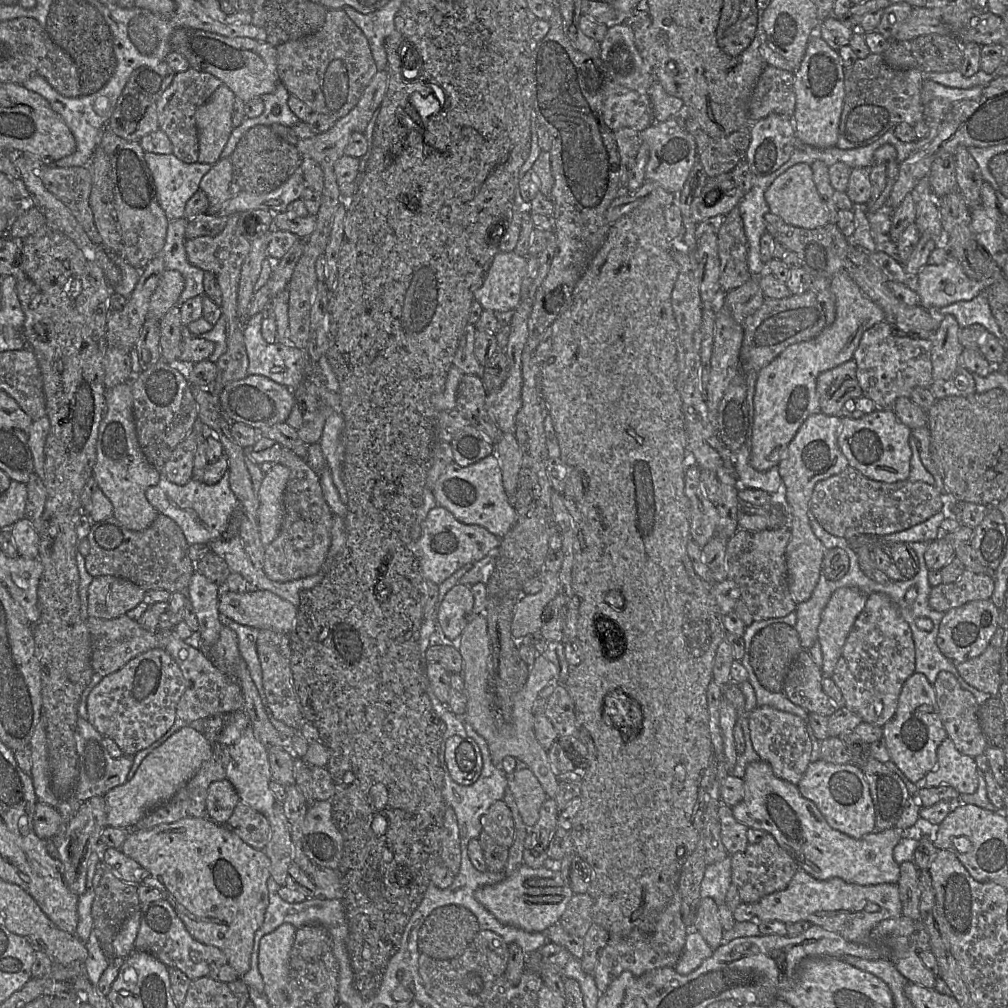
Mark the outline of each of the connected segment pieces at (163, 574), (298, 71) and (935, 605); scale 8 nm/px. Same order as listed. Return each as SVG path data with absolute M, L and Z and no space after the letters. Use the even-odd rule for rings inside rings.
M158 514L153 523L143 531L132 531L125 528L113 516L94 522L86 538L90 545L89 554L85 557L87 572L93 576L113 575L135 583L140 588L148 590L166 590L170 593L186 593L191 577L197 570L195 562L188 556L189 544L180 527L170 518Z
M328 9L323 26L313 34L276 47L279 80L313 112L338 120L359 101L378 71L367 38L342 9Z
M966 569L957 581L932 587L929 605L936 611L946 613L971 601L989 600L993 592L993 575Z

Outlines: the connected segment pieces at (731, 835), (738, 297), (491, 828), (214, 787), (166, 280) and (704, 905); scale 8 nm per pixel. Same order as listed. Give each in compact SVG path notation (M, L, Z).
M721 803L718 809L720 821L721 841L729 855L743 852L749 845L747 840L747 826L738 822L732 813L731 808Z
M753 277L743 286L725 293L725 301L734 319L743 324L766 299L757 277Z
M504 800L494 802L480 821L483 830L498 844L506 848L513 844L515 824L512 812Z
M228 779L212 782L207 790L207 817L218 824L224 824L239 801L237 791Z
M166 269L150 299L149 317L160 321L177 304L184 285L185 280L180 272Z
M712 898L701 899L691 929L699 932L713 949L724 943L719 908Z

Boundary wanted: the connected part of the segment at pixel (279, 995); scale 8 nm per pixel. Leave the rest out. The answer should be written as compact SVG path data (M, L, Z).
M284 923L259 941L258 970L264 983L263 995L270 1007L280 1006L289 983L289 956L296 929Z

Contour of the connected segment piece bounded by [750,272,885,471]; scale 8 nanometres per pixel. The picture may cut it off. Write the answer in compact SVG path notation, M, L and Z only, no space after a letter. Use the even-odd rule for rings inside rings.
M846 272L832 276L830 288L836 302L834 322L816 337L791 344L757 372L750 465L758 471L778 466L804 421L811 414L821 412L817 392L819 375L852 360L863 333L885 320L884 311L865 295Z

